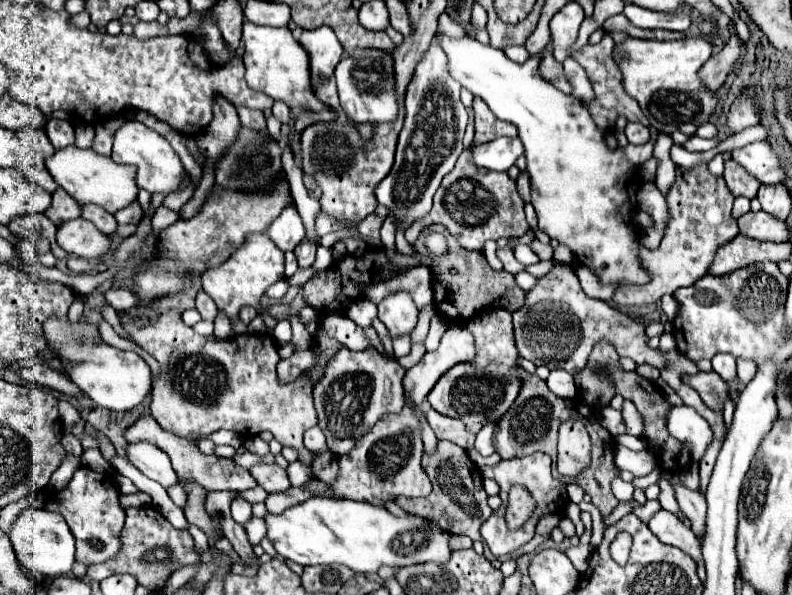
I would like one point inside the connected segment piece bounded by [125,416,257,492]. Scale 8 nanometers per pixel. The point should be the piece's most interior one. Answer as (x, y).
(213, 473)

